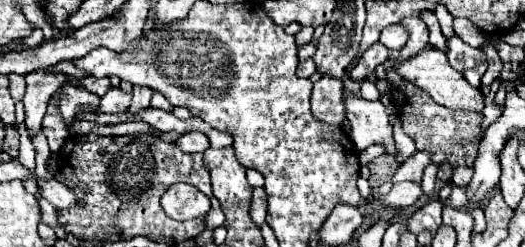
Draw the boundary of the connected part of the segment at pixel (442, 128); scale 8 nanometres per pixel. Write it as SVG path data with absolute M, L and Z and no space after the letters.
M387 73L387 79L391 83L395 111L403 119L405 133L415 139L417 149L431 151L431 161L437 165L449 161L451 165L471 167L477 157L477 135L481 131L483 113L469 113L465 109L445 109L443 105L437 105L423 89L411 85L409 81L403 81L397 73Z

